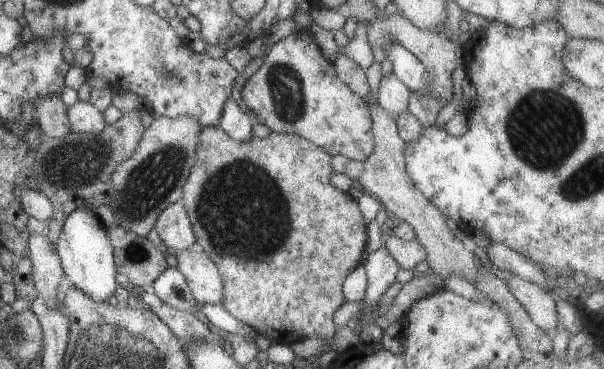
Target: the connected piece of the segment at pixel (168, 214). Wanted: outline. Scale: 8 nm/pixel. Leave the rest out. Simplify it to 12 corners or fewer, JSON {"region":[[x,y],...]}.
{"region":[[181,198],[159,212],[154,229],[167,252],[195,244]]}

